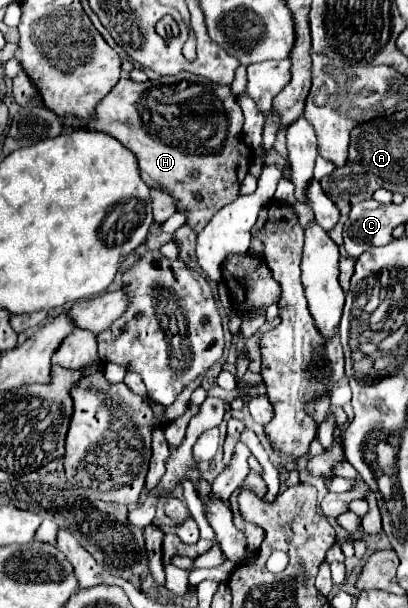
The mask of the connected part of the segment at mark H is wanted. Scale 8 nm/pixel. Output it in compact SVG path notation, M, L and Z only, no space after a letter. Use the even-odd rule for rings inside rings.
M192 72L162 76L158 78L158 82L132 82L130 78L120 78L110 96L106 96L106 100L98 104L98 114L94 116L90 126L94 130L116 136L130 152L134 152L140 162L142 180L150 188L158 188L176 198L178 212L186 216L186 226L196 232L200 232L210 222L210 216L214 216L214 212L240 196L240 182L250 172L252 152L242 140L244 114L232 94L232 88L214 84L204 76L194 76ZM196 194L200 194L202 200L198 200Z

